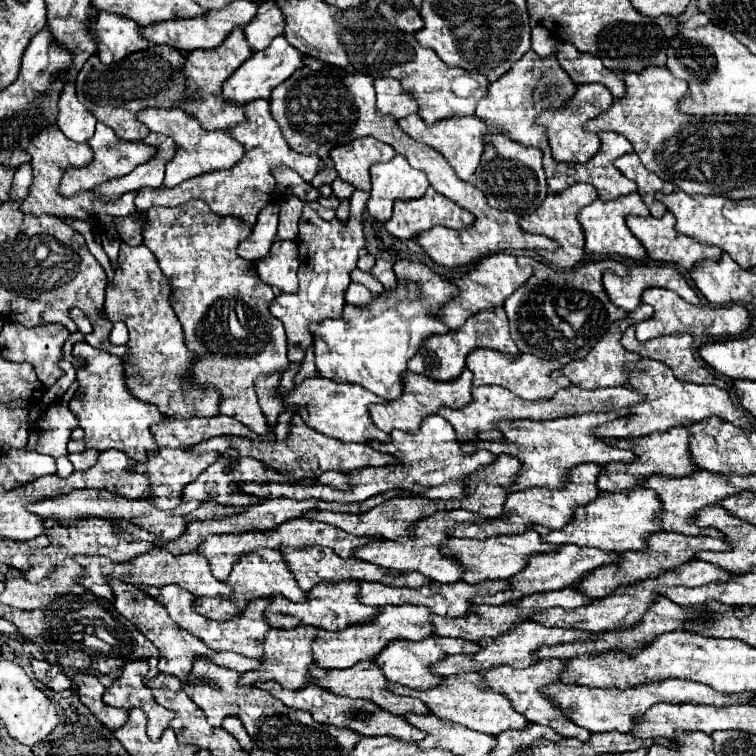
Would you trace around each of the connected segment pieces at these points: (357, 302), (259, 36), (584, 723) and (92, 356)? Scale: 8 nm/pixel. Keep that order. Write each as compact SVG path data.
M351 283L347 293L345 293L345 301L349 305L355 305L355 307L367 307L373 301L373 295L371 295L371 291L367 287Z
M263 1L259 3L259 17L255 17L255 21L251 21L251 25L247 25L247 29L243 31L251 49L261 51L269 47L273 37L281 35L283 29L285 29L285 15L279 9L279 5L275 5L275 1Z
M659 681L659 685L639 685L639 689L589 689L583 685L555 685L551 689L551 697L563 705L563 711L571 721L579 727L597 731L621 731L631 733L637 725L635 715L645 713L657 703L693 703L693 705L711 705L711 707L729 707L729 705L747 705L755 699L755 693L739 693L739 695L723 695L707 689L707 685L699 685L695 681Z
M85 341L75 343L73 357L81 359L81 367L77 367L79 389L75 391L69 409L79 419L79 427L85 431L85 437L79 441L71 441L71 453L79 453L85 449L119 449L127 453L135 463L147 461L149 453L159 453L159 445L151 433L151 423L171 421L171 417L161 415L155 405L149 405L131 395L123 373L123 359L95 349Z

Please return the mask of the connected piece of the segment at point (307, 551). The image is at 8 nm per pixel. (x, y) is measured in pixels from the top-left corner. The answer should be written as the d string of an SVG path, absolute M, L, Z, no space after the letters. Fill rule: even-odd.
M283 547L281 549L283 557L287 557L287 561L291 563L291 569L295 569L295 579L299 581L301 589L311 591L315 585L321 583L341 583L341 581L377 581L383 585L395 585L395 587L423 587L423 585L431 585L435 581L431 581L429 577L425 577L423 573L417 571L391 571L391 569L383 569L379 565L361 561L361 559L341 559L337 553L333 553L329 547L303 547L303 549L293 549L293 547Z

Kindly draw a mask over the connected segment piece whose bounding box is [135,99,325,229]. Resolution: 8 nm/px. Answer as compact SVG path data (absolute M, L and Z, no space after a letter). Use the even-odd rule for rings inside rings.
M267 99L249 101L247 103L247 121L243 125L237 125L235 129L229 129L227 133L231 133L231 137L235 137L247 149L247 157L243 157L243 161L239 161L239 165L235 169L227 169L227 171L219 171L219 173L205 173L205 175L193 177L193 179L187 179L173 189L167 189L167 187L141 189L135 197L135 205L141 211L149 211L155 205L177 207L177 205L183 205L191 199L201 199L211 207L213 213L237 217L253 229L261 209L265 209L273 199L279 197L277 181L271 173L275 167L281 167L281 165L293 167L303 179L309 179L309 181L325 167L321 157L297 153L287 145L279 125L271 117L271 109L269 109Z

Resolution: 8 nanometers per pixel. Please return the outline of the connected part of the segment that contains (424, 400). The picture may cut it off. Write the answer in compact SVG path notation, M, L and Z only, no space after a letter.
M469 369L463 371L463 377L459 377L459 381L431 381L429 377L407 373L407 389L403 389L403 397L389 401L387 405L371 405L371 419L375 419L375 425L387 433L395 429L401 429L405 433L417 433L423 419L435 415L441 407L449 409L467 407L471 403L471 389L473 389L473 373Z

